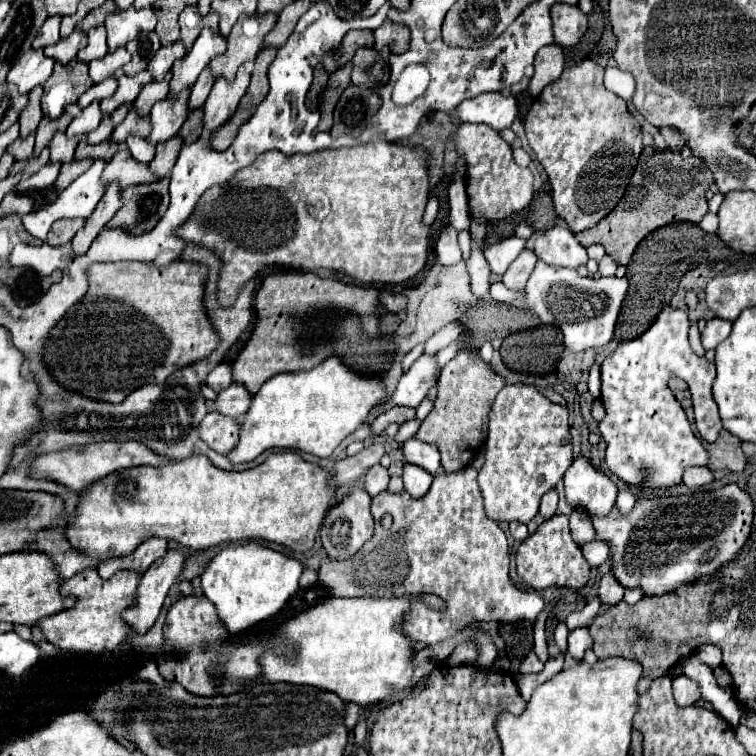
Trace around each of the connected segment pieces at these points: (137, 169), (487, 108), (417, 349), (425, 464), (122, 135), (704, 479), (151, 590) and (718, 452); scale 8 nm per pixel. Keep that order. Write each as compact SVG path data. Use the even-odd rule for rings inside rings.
M120 148L114 158L108 162L106 170L104 170L104 180L106 184L118 180L120 182L120 188L128 188L130 184L146 184L146 182L156 182L156 174L150 172L148 164L140 164L132 158L130 150L128 148Z
M488 92L476 98L462 100L456 106L456 116L460 122L472 124L490 124L494 130L510 128L518 114L518 106L512 94L508 92Z
M418 344L418 346L414 346L402 360L400 360L400 366L402 366L402 372L406 372L420 356L422 356L422 350L424 350L424 344Z
M410 438L408 442L402 444L402 452L404 452L404 462L416 464L428 470L430 474L434 474L440 468L440 452L434 444L426 444L422 440Z
M130 108L128 116L126 116L126 118L124 118L124 122L114 130L112 138L114 138L114 142L122 144L130 132L138 132L140 136L148 136L148 134L150 134L150 130L152 130L150 116L140 116L134 108Z
M694 466L686 468L684 476L682 476L682 482L686 486L690 486L690 488L708 486L708 484L712 484L712 480L714 480L714 476L712 476L712 472L706 466L702 466L702 468L694 468Z
M170 550L162 560L156 560L148 572L142 574L134 602L122 612L122 620L130 628L128 636L146 634L154 626L168 588L178 582L182 564L184 556Z
M726 430L720 432L718 440L714 444L706 444L708 450L708 468L710 470L722 470L728 468L730 472L742 472L746 466L746 456L740 448L740 440L730 436Z

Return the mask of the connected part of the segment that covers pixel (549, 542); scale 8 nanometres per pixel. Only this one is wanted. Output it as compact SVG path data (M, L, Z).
M552 516L520 544L516 552L516 570L520 580L534 590L544 590L548 586L564 586L570 590L580 590L586 586L590 578L590 564L582 556L580 546L570 536L568 516Z

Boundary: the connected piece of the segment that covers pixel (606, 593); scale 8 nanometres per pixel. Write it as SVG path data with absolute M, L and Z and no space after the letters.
M608 572L600 584L598 584L598 596L600 596L600 602L606 604L606 606L616 606L622 596L624 596L624 588L614 580L612 572Z

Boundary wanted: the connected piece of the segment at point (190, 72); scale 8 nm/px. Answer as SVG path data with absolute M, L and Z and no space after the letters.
M204 28L196 38L194 46L182 60L176 60L172 66L172 82L170 92L180 92L180 88L192 86L200 72L208 66L208 62L226 50L226 38L210 28Z

